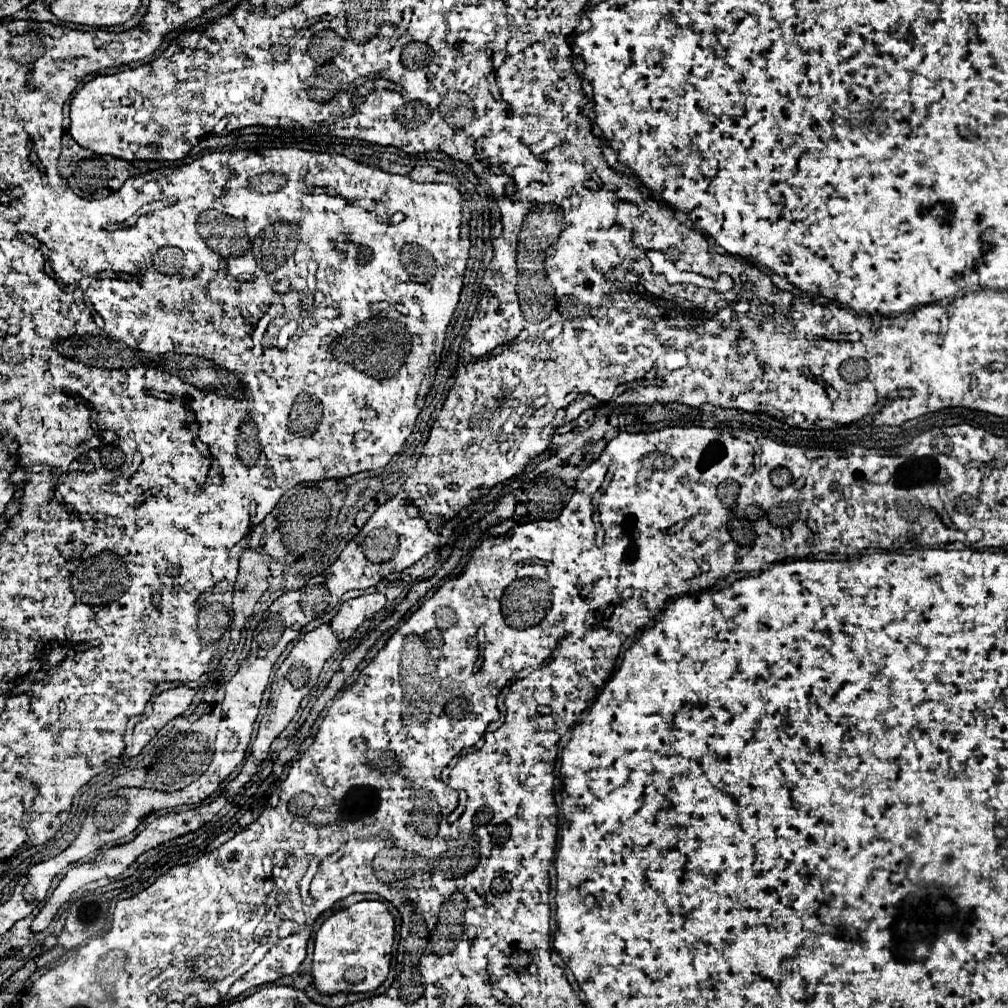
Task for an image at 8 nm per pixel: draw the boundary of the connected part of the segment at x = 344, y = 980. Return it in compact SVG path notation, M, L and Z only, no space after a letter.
M360 901L332 913L314 937L312 977L322 995L376 991L388 977L394 945L394 917L380 901Z

